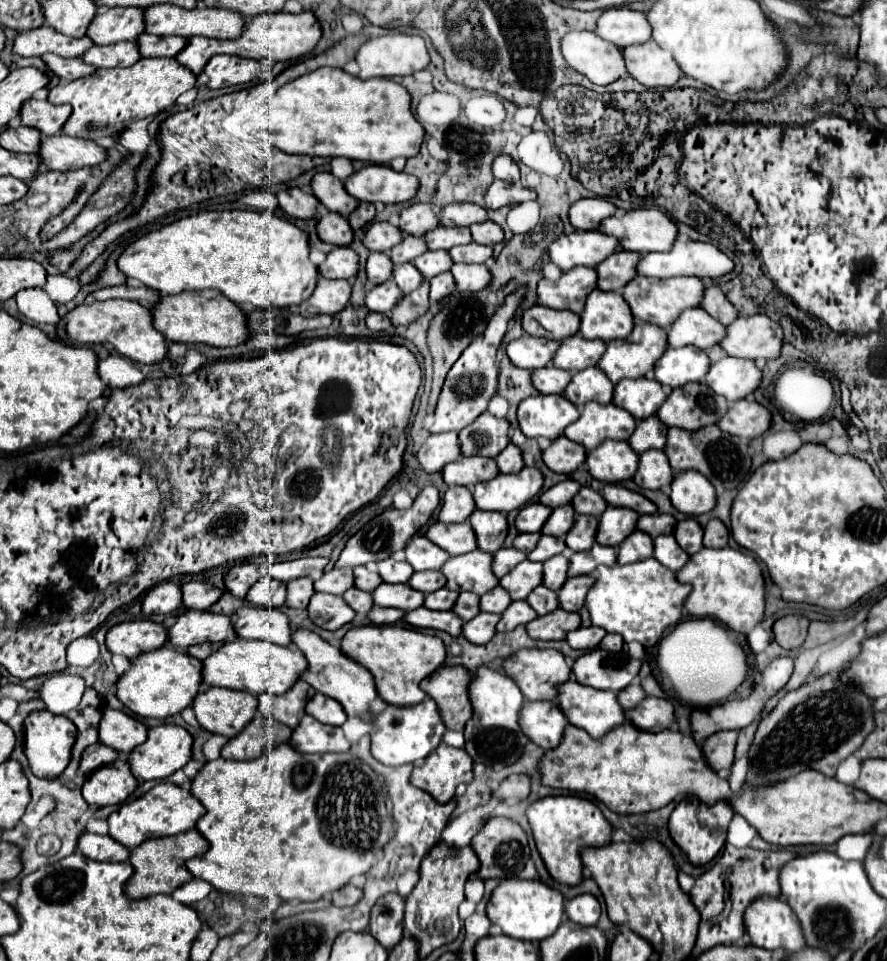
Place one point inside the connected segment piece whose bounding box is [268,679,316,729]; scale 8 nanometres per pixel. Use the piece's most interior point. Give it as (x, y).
(288, 708)

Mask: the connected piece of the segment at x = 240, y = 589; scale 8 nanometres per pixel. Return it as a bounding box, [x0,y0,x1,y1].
[224,563,264,599]

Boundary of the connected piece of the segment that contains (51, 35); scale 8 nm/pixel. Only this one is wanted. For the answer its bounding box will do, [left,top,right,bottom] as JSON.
[12,25,94,57]

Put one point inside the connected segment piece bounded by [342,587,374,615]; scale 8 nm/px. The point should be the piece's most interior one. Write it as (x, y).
(359, 601)

